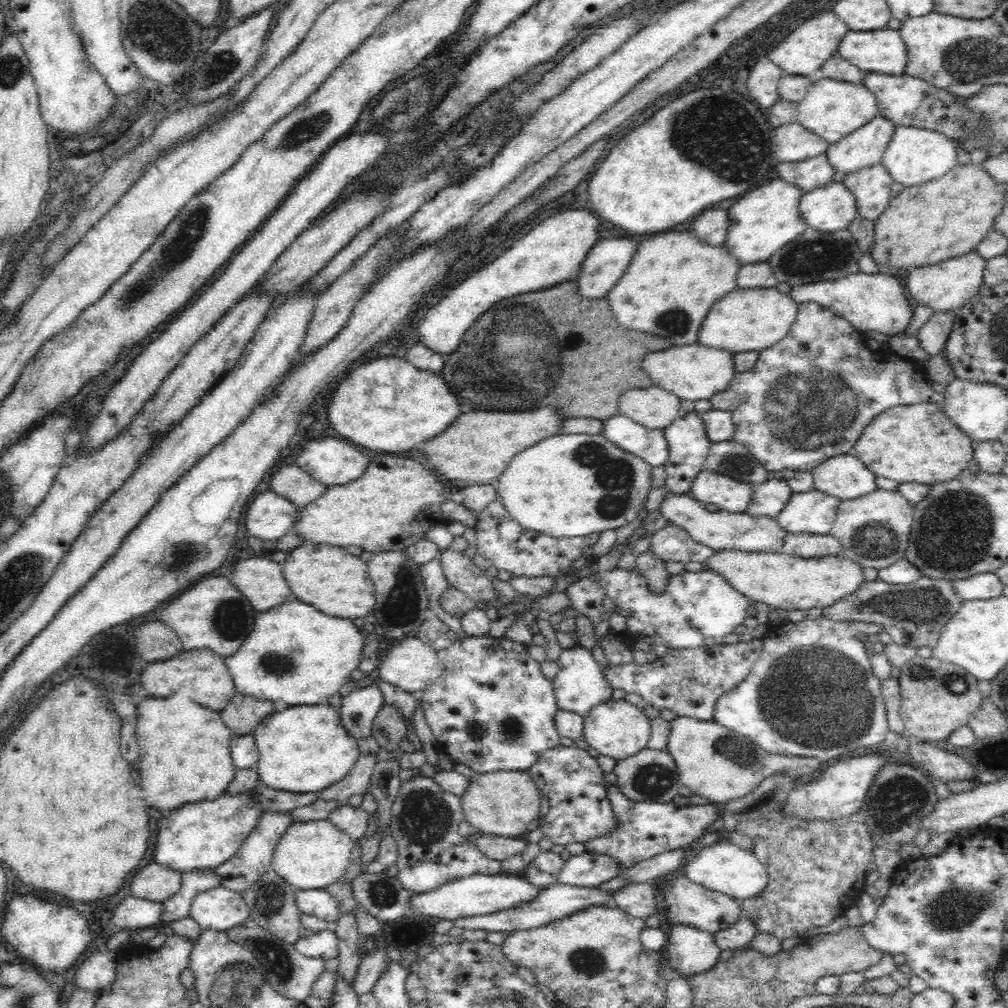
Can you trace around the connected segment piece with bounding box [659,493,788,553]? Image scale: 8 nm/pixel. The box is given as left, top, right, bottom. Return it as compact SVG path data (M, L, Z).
M668 493L661 503L659 510L670 524L681 526L700 544L705 544L715 551L726 549L746 552L780 552L788 532L784 530L775 518L731 513L724 510L708 511L705 505L689 494Z

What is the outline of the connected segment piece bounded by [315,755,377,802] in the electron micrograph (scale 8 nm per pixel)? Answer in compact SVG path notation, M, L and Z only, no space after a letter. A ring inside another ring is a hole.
M361 755L346 778L324 787L315 795L320 800L343 800L343 802L347 802L348 798L354 794L366 793L376 763L376 755Z

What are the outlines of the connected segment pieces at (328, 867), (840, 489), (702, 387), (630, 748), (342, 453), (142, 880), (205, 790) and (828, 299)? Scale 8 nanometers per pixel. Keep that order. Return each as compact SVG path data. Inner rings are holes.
M327 819L294 822L279 840L272 868L294 890L326 889L346 874L355 840Z
M851 452L825 459L811 473L816 490L841 501L856 499L877 489L876 475Z
M698 342L648 354L642 360L641 367L650 377L652 385L659 386L668 392L672 391L672 394L679 399L692 401L709 400L717 392L728 389L732 377L737 373L732 352L704 346Z
M625 699L613 700L597 704L583 715L582 739L601 756L624 760L648 748L651 726L643 709L636 707Z
M330 436L310 440L296 458L296 465L328 487L356 480L369 462L351 442Z
M157 862L150 863L131 875L127 883L130 886L128 894L152 902L163 902L180 890L181 874Z
M180 694L170 698L146 697L137 705L136 738L140 746L140 776L146 804L174 810L186 803L214 800L234 778L230 742L234 738L219 711L190 702Z
M860 271L844 278L801 284L792 287L789 295L794 302L818 303L829 308L832 313L845 318L856 330L882 332L888 336L902 334L913 313L910 300L904 295L902 280L886 273L864 274Z

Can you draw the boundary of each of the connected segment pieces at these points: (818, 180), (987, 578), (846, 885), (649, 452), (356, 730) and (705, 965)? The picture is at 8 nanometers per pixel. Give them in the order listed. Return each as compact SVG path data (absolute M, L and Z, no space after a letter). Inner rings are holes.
M820 154L815 158L808 158L802 162L780 162L778 164L777 176L788 184L793 184L808 192L814 187L821 187L832 182L832 177L836 171L830 167L826 154Z
M981 572L965 579L954 579L951 583L955 593L964 601L988 600L1000 596L1004 587L995 572Z
M779 807L758 818L750 818L746 822L736 824L735 830L745 837L752 838L754 844L751 851L764 863L768 871L768 884L762 890L762 894L739 901L743 915L754 921L758 932L772 934L780 940L797 935L803 936L810 928L825 926L837 916L844 915L844 912L856 904L865 892L865 878L868 873L866 866L873 860L872 848L876 845L872 843L864 817L859 812L834 820L804 820L797 816L785 816ZM826 838L828 848L818 848Z
M622 414L603 419L601 435L611 444L639 456L652 467L662 466L669 455L663 429L648 430Z
M377 684L366 688L353 689L342 697L338 709L342 726L346 732L358 740L372 737L372 722L385 700Z
M672 924L665 952L674 976L690 978L712 968L722 950L710 933L690 925Z

